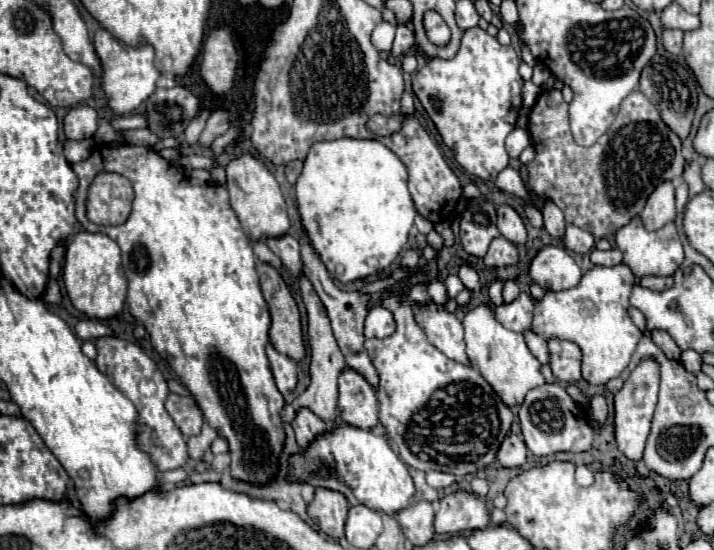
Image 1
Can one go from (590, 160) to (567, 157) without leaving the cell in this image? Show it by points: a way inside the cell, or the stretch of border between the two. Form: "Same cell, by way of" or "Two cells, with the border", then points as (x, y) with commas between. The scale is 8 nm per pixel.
Same cell, by way of (579, 156)

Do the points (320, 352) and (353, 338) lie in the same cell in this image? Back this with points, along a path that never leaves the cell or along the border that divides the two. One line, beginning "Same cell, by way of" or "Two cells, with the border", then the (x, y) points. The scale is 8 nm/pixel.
Two cells, with the border (304, 273), (313, 284), (313, 289), (315, 289), (319, 299), (321, 299), (325, 306), (333, 335), (337, 340), (341, 353), (344, 355), (346, 366)

